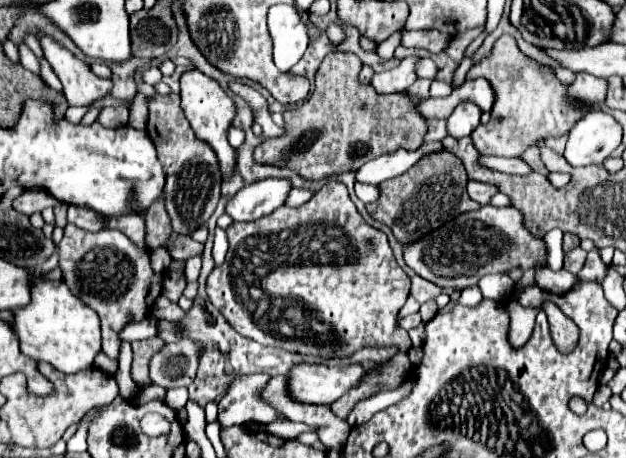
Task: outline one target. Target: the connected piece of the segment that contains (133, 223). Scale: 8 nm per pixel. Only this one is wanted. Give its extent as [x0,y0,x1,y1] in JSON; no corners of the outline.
[106,215,150,249]

